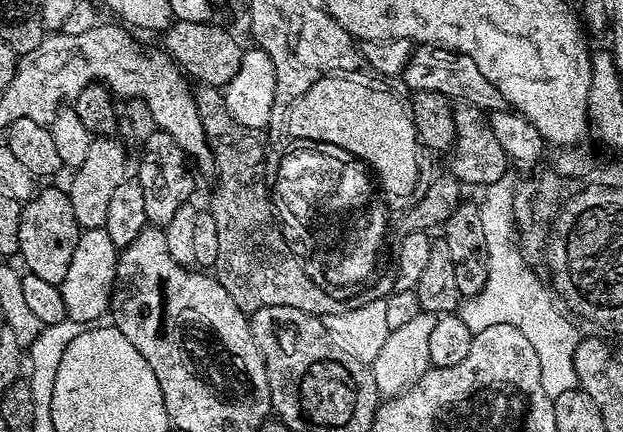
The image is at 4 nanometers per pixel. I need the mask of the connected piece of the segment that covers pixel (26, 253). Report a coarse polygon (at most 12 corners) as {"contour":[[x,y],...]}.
{"contour":[[65,189],[22,207],[25,269],[62,285],[80,227]]}

